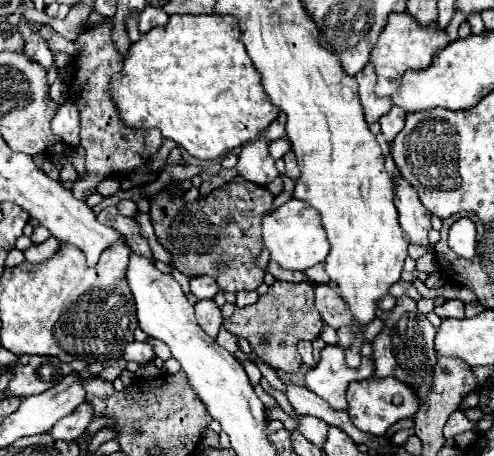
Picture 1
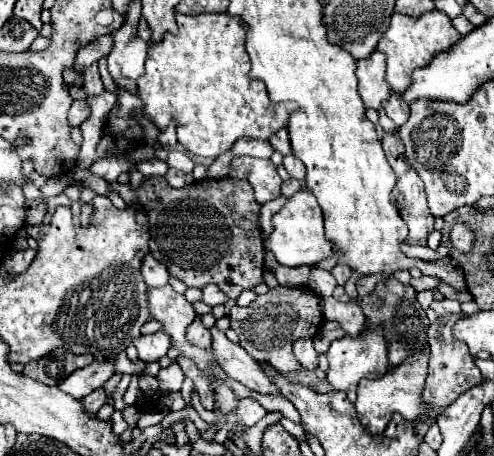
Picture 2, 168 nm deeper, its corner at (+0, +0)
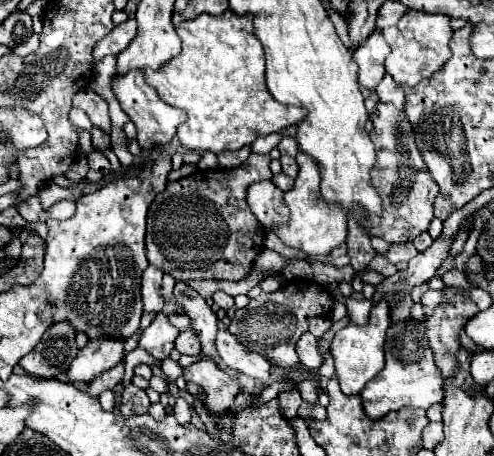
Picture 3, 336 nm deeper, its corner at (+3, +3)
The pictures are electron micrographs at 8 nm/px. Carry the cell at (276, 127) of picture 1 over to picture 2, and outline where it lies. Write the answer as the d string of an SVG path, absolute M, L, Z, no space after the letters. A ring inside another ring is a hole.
M284 127L284 129L280 129L278 133L274 133L274 135L270 137L270 145L272 145L276 151L280 151L282 155L290 155L290 153L292 153L292 147L290 147L290 139L288 139L288 129Z

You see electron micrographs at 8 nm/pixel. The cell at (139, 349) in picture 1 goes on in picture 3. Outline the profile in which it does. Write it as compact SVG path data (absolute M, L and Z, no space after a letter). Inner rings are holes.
M161 312L155 316L149 328L143 330L139 338L139 348L147 350L153 358L163 360L173 350L173 340L177 338L177 328L167 322L167 316Z

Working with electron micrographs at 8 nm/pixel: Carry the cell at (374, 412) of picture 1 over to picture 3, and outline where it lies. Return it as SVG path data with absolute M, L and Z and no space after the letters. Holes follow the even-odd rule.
M401 322L387 330L385 342L385 368L365 384L361 390L363 410L371 420L383 418L391 410L401 410L405 406L411 408L431 408L437 402L443 402L443 380L433 364L433 352L429 342L425 340L425 324L423 322Z

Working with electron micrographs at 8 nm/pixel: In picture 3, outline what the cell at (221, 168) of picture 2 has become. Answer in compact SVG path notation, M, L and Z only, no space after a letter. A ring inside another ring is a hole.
M243 146L243 148L239 148L239 150L225 150L225 152L217 154L219 166L221 166L221 168L233 168L233 166L239 166L239 164L243 164L243 162L247 160L249 152L251 152L249 146Z

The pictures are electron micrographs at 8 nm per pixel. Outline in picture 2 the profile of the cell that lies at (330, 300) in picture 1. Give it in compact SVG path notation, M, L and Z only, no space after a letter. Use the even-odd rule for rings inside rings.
M312 267L310 271L310 281L308 281L310 289L314 293L318 293L320 297L330 297L332 289L336 287L336 279L332 277L330 271L324 271L320 267Z

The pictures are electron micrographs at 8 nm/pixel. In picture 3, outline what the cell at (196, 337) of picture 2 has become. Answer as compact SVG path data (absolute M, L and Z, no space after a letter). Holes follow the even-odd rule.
M193 330L179 332L179 336L175 340L175 348L181 354L189 354L189 356L199 356L201 354L201 342L199 342L199 338Z

